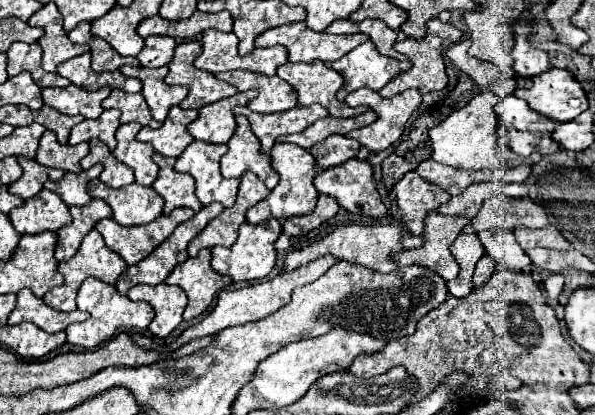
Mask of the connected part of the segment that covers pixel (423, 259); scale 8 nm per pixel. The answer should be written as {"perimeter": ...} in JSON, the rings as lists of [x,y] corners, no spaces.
{"perimeter":[[[438,211],[428,213],[426,219],[426,231],[424,231],[424,247],[420,249],[408,249],[396,253],[394,261],[404,267],[404,265],[424,265],[438,273],[442,279],[450,281],[458,275],[458,263],[450,255],[450,245],[458,237],[458,233],[470,225],[470,219],[466,217],[452,217],[452,215],[442,215]]]}

